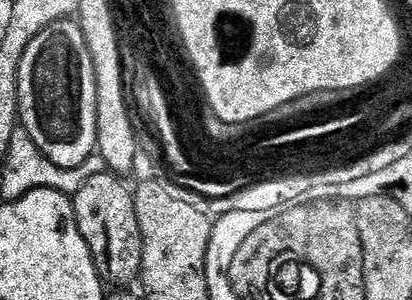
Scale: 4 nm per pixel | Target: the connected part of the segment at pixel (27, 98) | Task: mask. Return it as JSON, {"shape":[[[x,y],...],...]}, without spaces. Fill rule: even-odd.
{"shape":[[[76,19],[50,23],[26,47],[16,71],[19,124],[58,167],[78,167],[97,152],[96,76]]]}

